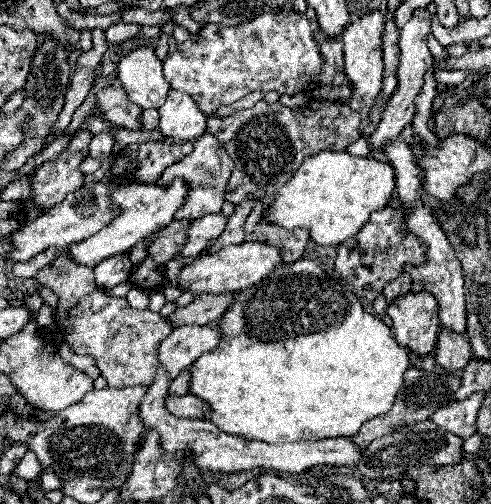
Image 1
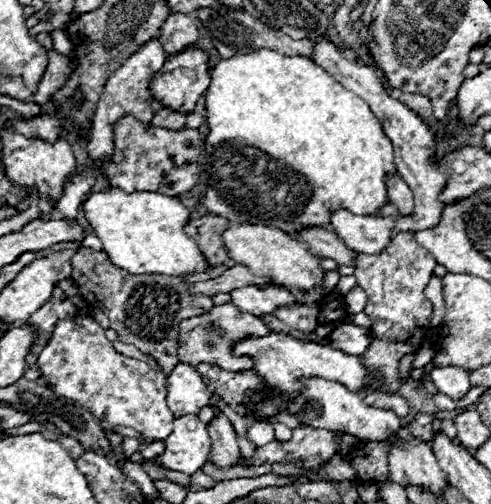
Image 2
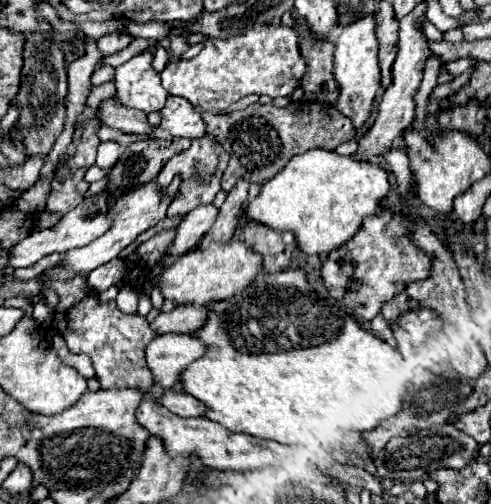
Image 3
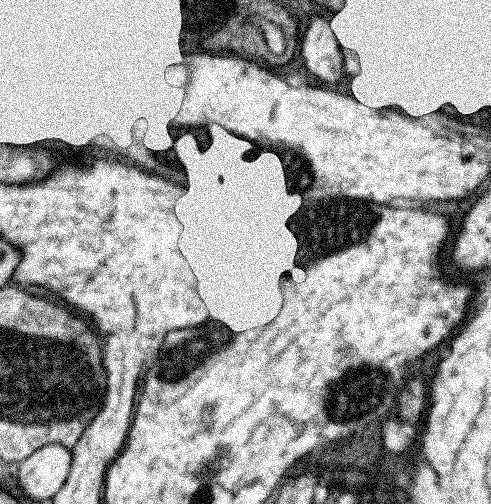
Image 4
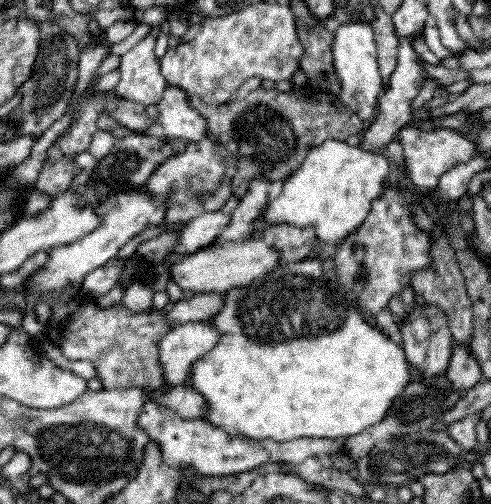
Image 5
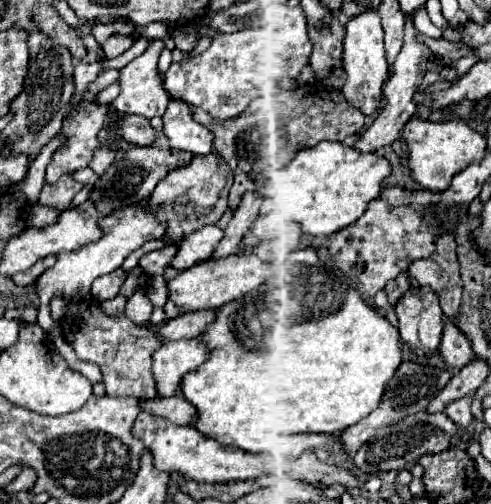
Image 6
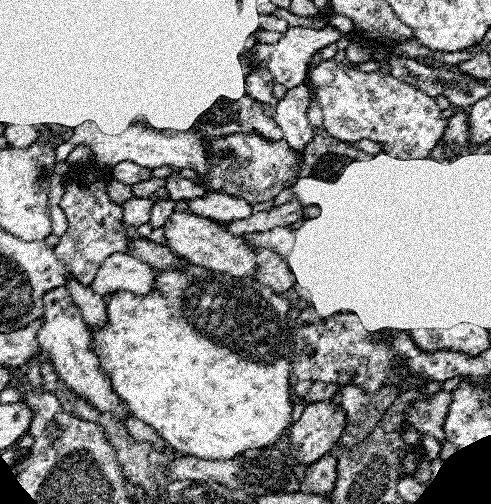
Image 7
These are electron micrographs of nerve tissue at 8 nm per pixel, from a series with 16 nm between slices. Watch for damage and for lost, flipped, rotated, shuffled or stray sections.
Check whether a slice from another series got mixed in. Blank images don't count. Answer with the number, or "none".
4

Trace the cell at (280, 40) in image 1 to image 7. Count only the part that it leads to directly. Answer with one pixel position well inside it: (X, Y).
(377, 107)

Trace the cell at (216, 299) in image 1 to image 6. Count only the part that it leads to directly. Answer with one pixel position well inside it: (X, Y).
(190, 326)

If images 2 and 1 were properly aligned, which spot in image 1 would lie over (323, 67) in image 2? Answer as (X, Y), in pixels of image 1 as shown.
(332, 440)

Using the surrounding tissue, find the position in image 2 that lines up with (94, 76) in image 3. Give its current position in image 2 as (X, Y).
(208, 485)

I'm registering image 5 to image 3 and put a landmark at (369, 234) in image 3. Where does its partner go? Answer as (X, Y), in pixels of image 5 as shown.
(377, 216)

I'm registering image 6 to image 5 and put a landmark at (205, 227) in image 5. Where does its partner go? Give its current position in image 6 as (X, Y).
(203, 240)

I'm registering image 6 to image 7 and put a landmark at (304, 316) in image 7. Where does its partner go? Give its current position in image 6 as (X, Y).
(332, 247)

